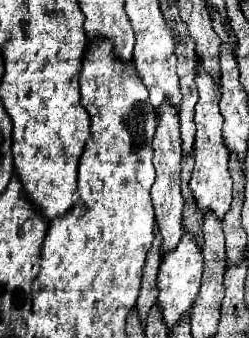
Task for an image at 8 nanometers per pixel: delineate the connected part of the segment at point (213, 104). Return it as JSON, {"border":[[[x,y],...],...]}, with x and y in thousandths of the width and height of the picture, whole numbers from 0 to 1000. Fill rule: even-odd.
{"border":[[[791,195],[791,219],[783,219],[783,243],[799,260],[799,302],[783,314],[783,367],[791,367],[791,402],[783,402],[783,503],[775,503],[775,527],[759,538],[791,615],[823,633],[823,627],[863,627],[871,645],[896,645],[920,621],[928,604],[928,562],[936,562],[936,533],[920,521],[920,497],[912,497],[912,467],[920,467],[920,444],[896,420],[896,343],[880,331],[880,290],[888,290],[888,266],[863,249],[855,225],[815,201]]]}

